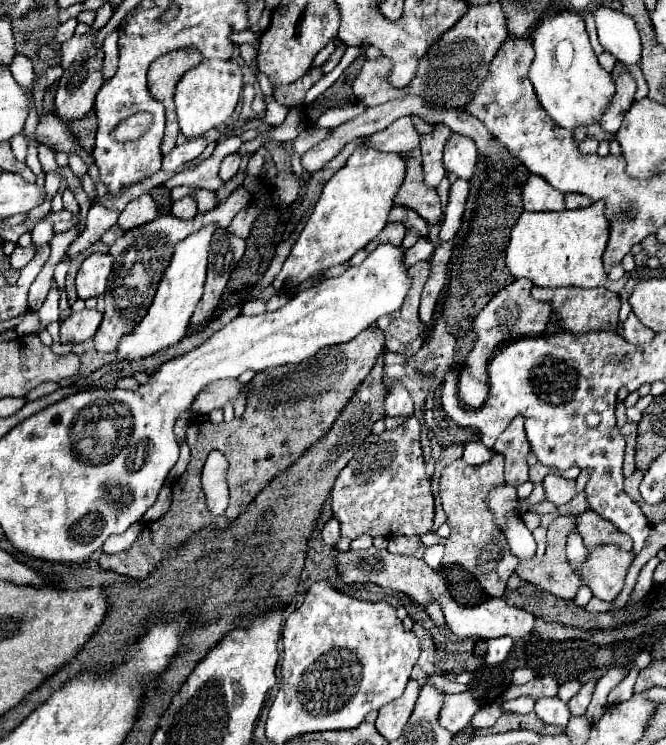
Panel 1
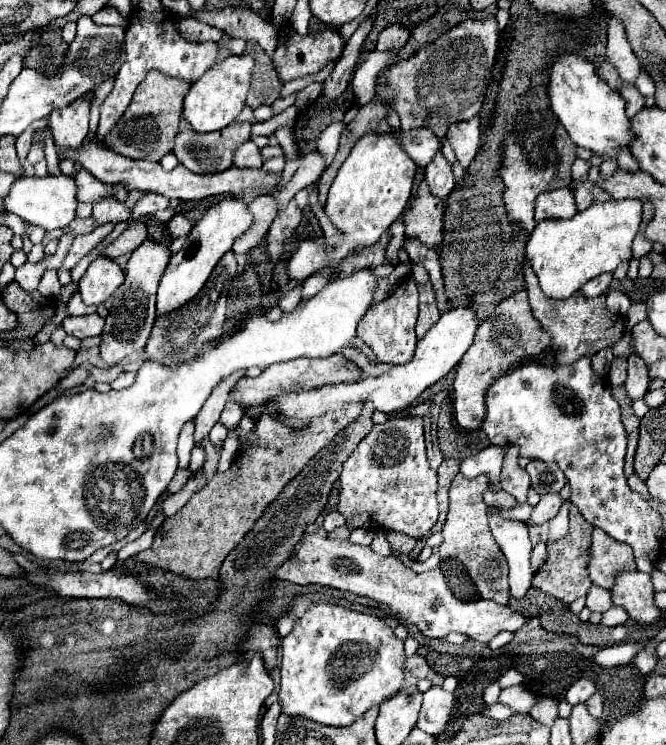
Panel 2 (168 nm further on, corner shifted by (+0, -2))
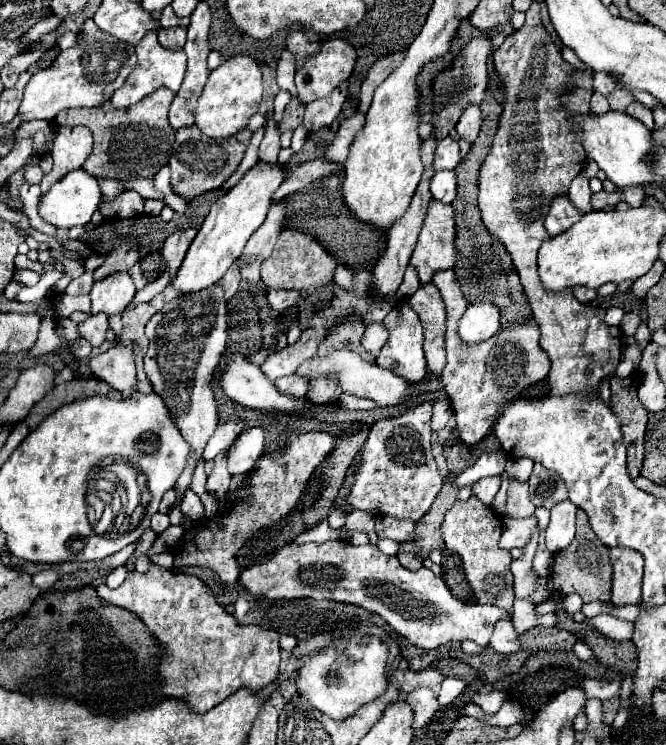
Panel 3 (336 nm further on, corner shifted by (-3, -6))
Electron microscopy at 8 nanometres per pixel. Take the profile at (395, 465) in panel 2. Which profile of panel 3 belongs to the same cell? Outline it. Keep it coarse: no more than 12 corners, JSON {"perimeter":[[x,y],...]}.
{"perimeter":[[432,402],[378,420],[352,508],[418,522],[444,484]]}

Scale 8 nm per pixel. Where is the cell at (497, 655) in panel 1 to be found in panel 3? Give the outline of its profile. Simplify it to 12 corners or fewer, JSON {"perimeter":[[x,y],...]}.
{"perimeter":[[510,618],[496,622],[490,646],[498,654],[520,650]]}

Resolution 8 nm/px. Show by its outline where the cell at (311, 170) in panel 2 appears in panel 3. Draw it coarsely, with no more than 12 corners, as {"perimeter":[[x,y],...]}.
{"perimeter":[[284,202],[248,240],[238,266],[272,254],[284,222]]}

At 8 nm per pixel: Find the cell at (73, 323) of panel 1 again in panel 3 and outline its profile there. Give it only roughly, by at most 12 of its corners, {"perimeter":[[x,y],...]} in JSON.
{"perimeter":[[94,314],[78,324],[92,346],[106,340],[108,316]]}

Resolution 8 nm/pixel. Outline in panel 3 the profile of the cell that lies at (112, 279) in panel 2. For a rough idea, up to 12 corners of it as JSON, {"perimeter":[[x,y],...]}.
{"perimeter":[[128,272],[92,286],[92,314],[120,314],[136,288]]}

